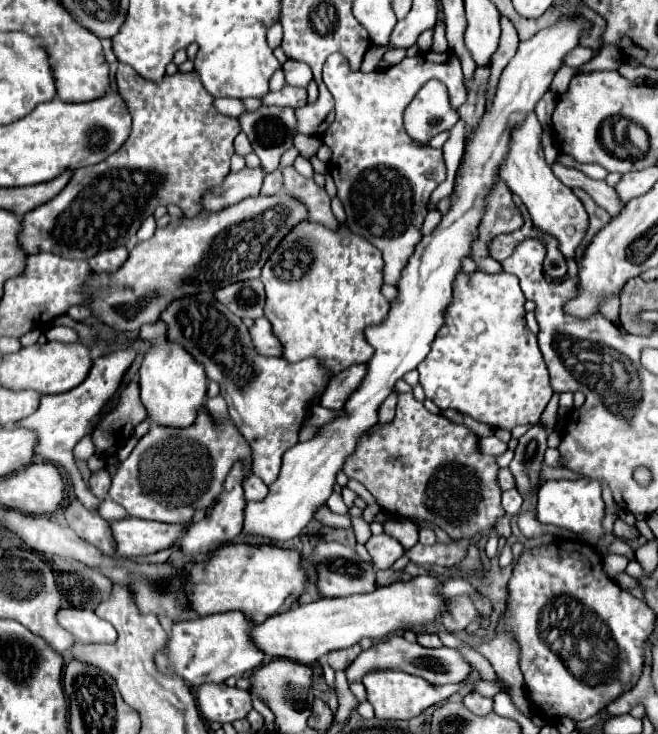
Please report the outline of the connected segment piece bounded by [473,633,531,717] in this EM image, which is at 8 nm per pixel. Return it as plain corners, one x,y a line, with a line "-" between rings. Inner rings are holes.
501,633
495,639
473,645
473,649
491,661
497,677
511,687
509,695
515,707
531,717
531,707
523,689
523,673
519,669
519,647
515,639
509,633

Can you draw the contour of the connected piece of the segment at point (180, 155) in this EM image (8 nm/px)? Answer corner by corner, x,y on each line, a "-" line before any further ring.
119,63
115,77
117,91
125,99
133,117
131,135
125,145
105,161
89,165
89,169
77,169
69,185
55,199
23,215
21,247
27,255
49,251
69,259
89,259
103,249
121,247
129,241
131,235
139,231
143,221
151,217
159,205
177,205
183,209
185,217
195,217
199,211
203,211
203,195
209,189
221,185
221,181
229,175
233,139
241,133
241,125
237,119
225,117
213,107
213,97
205,91
195,71
165,75
155,83
143,79
129,65

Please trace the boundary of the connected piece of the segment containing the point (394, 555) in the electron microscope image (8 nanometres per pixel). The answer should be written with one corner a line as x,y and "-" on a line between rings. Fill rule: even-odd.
385,533
373,535
365,543
365,547
367,547
367,551
369,551
369,555
371,555
377,569
389,569
405,553
403,545
397,539
385,535

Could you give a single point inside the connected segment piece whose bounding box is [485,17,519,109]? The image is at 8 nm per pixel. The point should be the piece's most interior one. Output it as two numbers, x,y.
509,40

